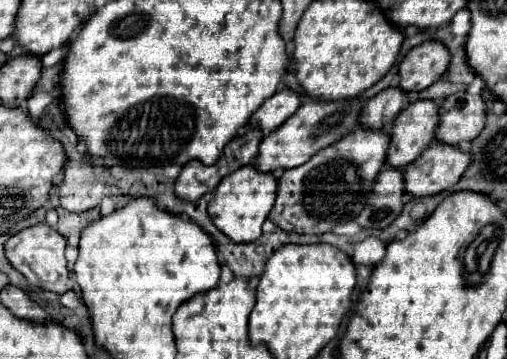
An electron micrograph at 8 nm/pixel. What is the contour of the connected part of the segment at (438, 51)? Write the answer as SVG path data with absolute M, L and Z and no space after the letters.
M423 42L415 46L399 64L399 88L403 92L421 92L429 88L435 80L439 80L449 66L449 54L445 54L445 46L437 46L437 42Z

